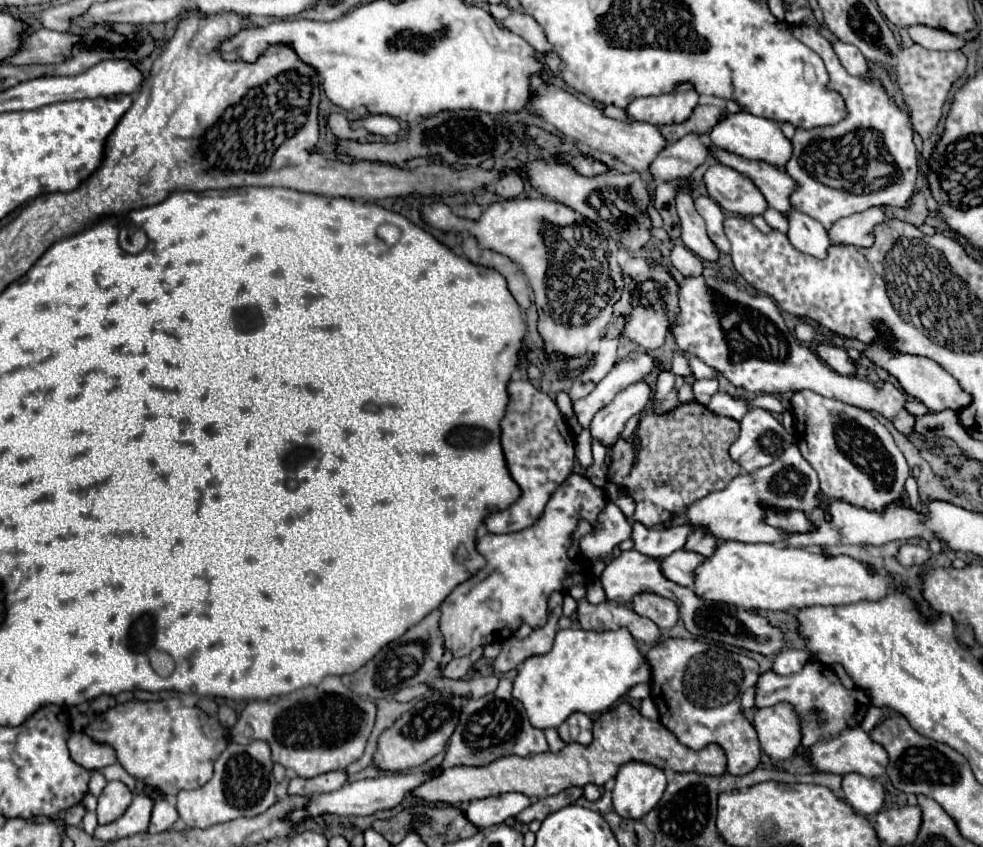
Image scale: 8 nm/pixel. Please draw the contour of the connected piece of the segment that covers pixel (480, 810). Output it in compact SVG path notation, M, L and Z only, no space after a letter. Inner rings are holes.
M510 792L510 794L474 800L468 804L464 814L474 826L488 828L494 824L502 824L508 818L516 818L524 808L528 808L528 804L532 804L528 796L520 792Z

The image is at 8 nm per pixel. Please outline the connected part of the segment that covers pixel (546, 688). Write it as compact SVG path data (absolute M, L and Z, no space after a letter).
M582 628L560 630L548 654L522 662L514 678L512 696L522 702L534 728L558 728L572 712L604 712L632 686L650 680L650 668L626 628L614 632L588 632Z

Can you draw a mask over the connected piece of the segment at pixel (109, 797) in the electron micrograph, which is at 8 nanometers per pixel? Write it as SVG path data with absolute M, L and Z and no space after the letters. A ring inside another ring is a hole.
M108 782L98 796L98 824L110 824L120 818L132 802L132 792L124 782Z

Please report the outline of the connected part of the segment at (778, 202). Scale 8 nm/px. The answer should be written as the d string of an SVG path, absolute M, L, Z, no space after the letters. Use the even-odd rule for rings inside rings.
M714 148L712 154L718 158L720 164L730 166L730 168L738 170L740 174L748 176L760 188L760 192L768 200L770 208L778 210L782 216L788 218L788 212L794 210L790 204L790 196L792 196L792 192L796 192L796 180L792 180L792 176L788 176L782 168L774 168L766 162L746 160L738 154L732 154L726 150Z

